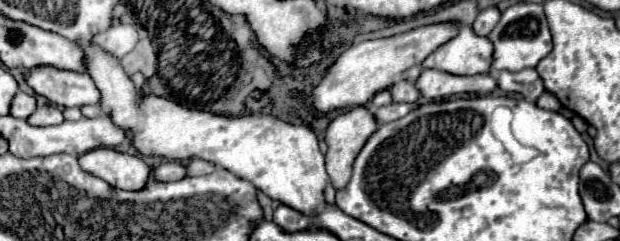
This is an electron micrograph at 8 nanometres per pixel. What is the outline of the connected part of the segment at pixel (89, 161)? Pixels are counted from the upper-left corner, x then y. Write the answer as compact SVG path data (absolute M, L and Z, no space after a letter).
M94 149L80 157L82 169L94 173L116 189L142 191L146 183L146 163L134 155L114 149Z

